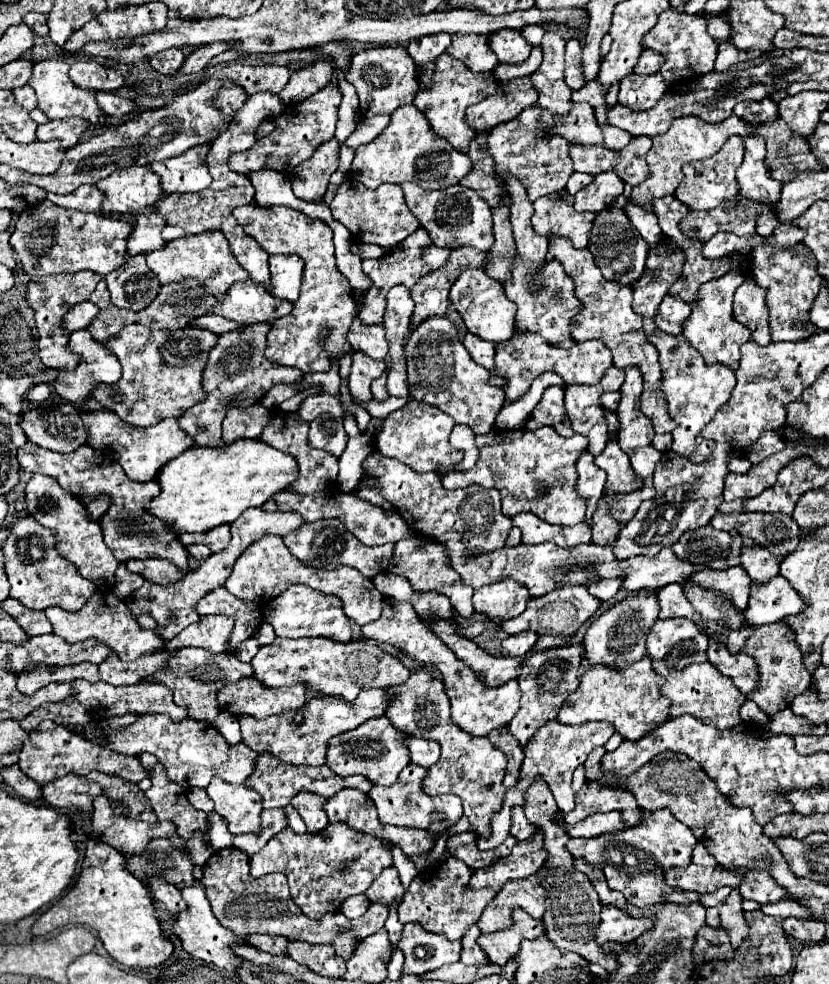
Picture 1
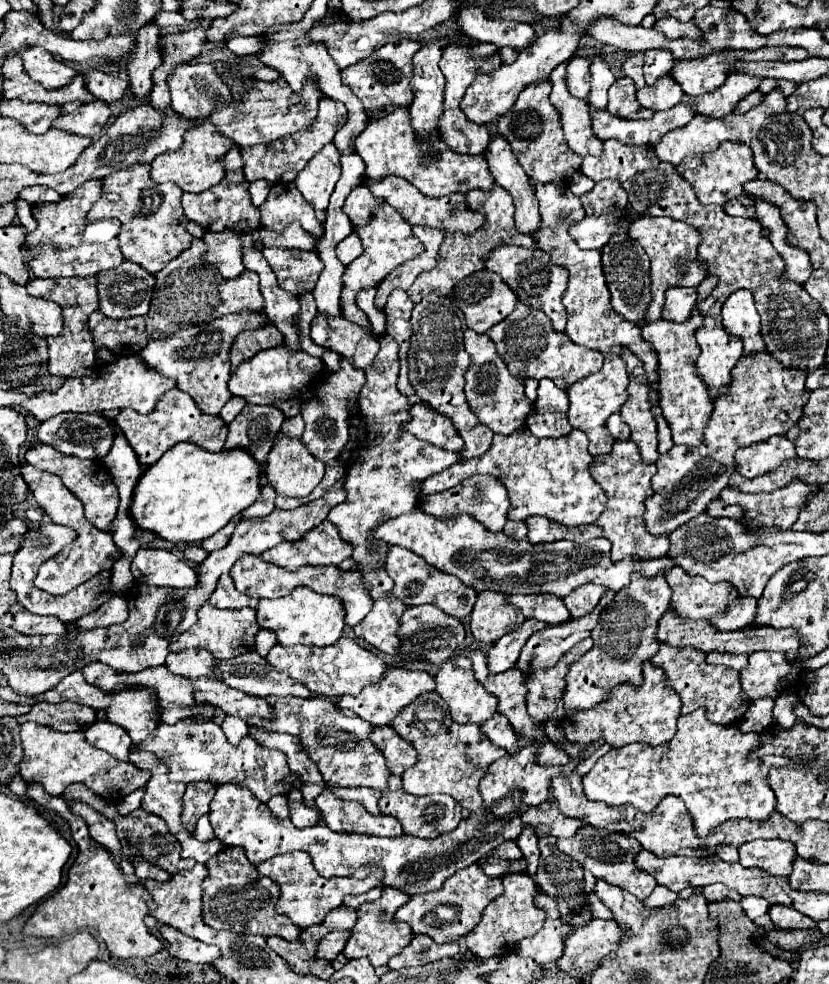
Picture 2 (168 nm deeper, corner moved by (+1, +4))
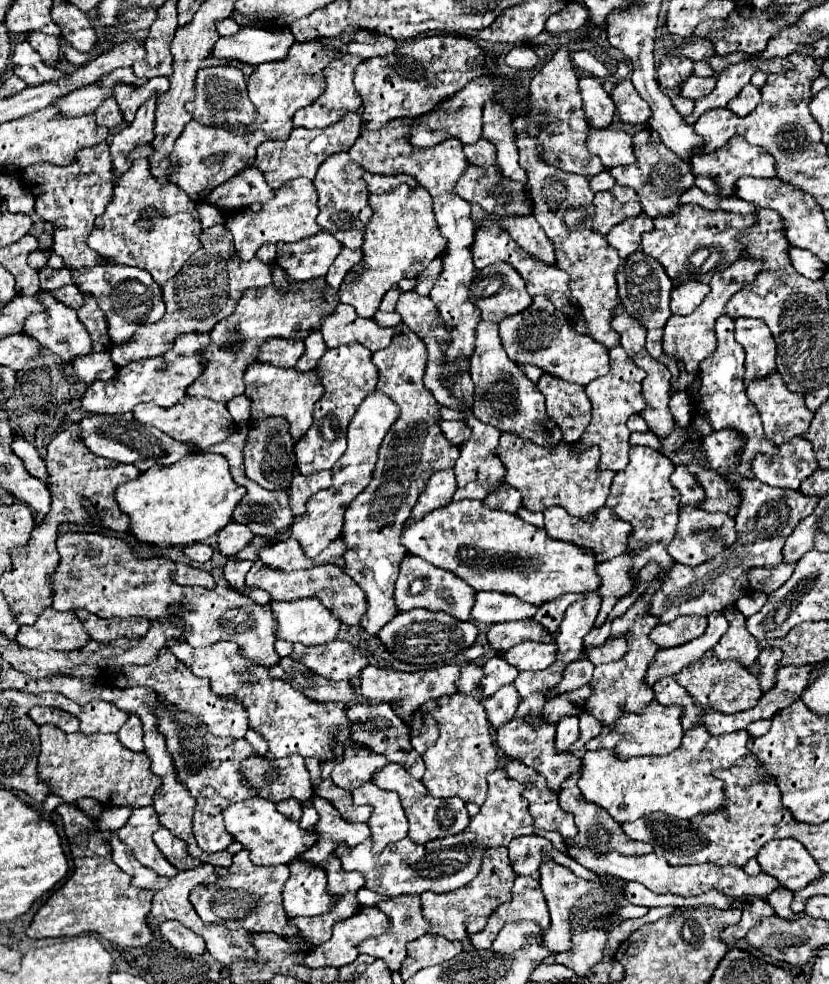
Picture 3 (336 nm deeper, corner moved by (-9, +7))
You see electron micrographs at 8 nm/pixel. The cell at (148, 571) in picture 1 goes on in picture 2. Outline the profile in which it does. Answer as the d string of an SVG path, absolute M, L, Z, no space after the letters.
M138 549L132 559L132 575L138 583L172 589L190 589L198 583L196 571L164 549Z

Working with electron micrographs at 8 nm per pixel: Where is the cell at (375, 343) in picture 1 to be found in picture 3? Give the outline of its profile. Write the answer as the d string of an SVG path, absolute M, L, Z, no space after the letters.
M404 184L388 194L370 196L368 204L374 214L364 232L364 256L340 284L340 302L354 306L362 318L374 316L390 286L402 278L416 278L446 248L446 238L442 238L434 220L430 194L422 186L410 190Z

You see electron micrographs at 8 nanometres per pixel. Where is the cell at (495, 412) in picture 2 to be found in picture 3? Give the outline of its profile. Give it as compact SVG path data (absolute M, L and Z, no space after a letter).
M478 322L476 326L476 344L470 360L470 378L474 382L472 412L478 420L496 426L500 432L514 432L540 446L552 446L562 440L560 430L550 422L546 414L542 392L536 388L534 382L526 378L522 368L508 358L498 336L498 324L494 322Z

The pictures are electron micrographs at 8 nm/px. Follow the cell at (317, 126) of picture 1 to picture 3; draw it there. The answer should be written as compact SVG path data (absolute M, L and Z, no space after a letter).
M358 112L354 114L346 114L346 118L342 118L342 122L336 122L324 130L306 130L306 128L294 128L290 138L280 140L280 142L262 142L262 146L258 146L256 152L256 160L254 166L258 166L266 178L266 182L276 190L278 186L284 186L288 180L294 178L314 178L318 166L332 154L336 152L346 152L350 150L350 146L354 144L354 140L360 136L362 130L362 118L358 116Z

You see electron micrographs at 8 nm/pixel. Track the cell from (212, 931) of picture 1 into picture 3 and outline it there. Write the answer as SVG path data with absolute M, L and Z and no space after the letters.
M166 920L164 924L160 924L160 932L180 952L186 952L190 956L198 956L206 952L206 944L202 942L202 938L198 938L194 932L190 932L180 922Z

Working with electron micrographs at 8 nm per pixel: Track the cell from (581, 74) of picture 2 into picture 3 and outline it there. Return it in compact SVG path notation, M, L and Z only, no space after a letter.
M596 76L580 78L580 92L584 100L584 112L594 128L604 128L612 122L614 102L610 102L610 94L602 88Z

